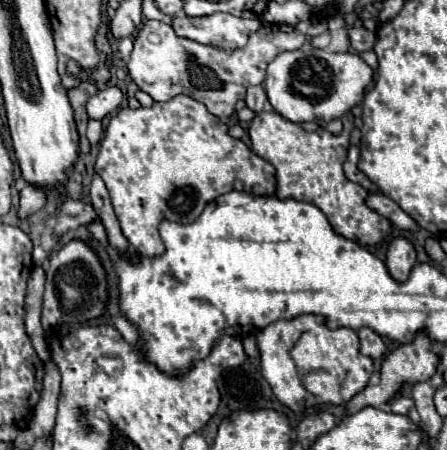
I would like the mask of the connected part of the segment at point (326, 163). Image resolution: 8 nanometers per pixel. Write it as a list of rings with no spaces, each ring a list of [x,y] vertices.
[[[257,113],[249,125],[249,137],[253,151],[267,159],[277,171],[275,197],[315,203],[327,215],[335,233],[347,239],[357,239],[359,245],[375,245],[391,233],[391,223],[365,205],[367,191],[357,183],[351,183],[343,173],[343,161],[351,137],[351,121],[345,123],[341,135],[333,135],[327,129],[307,133],[279,113]]]

